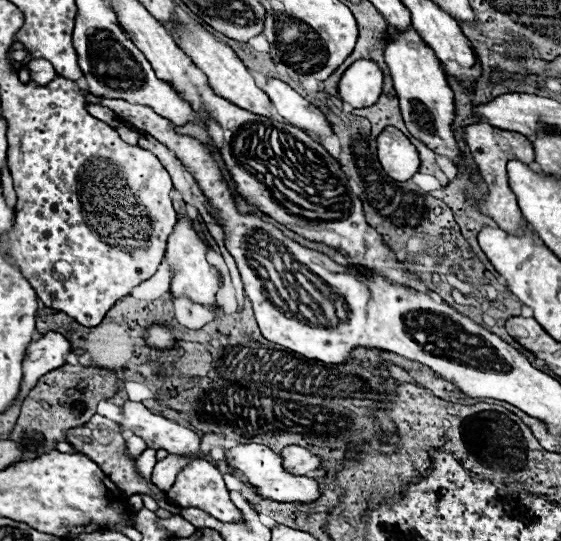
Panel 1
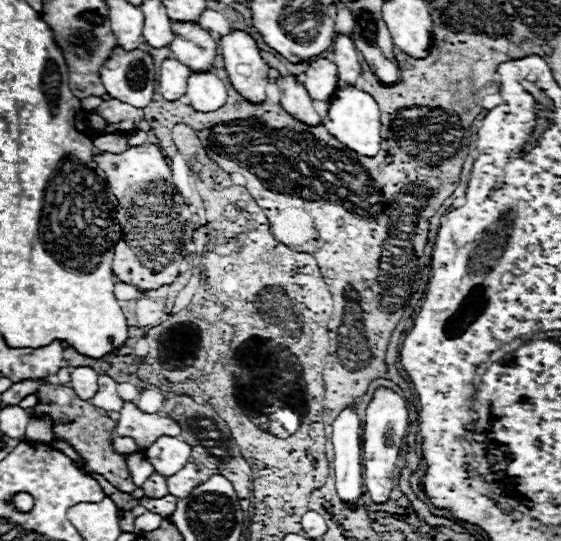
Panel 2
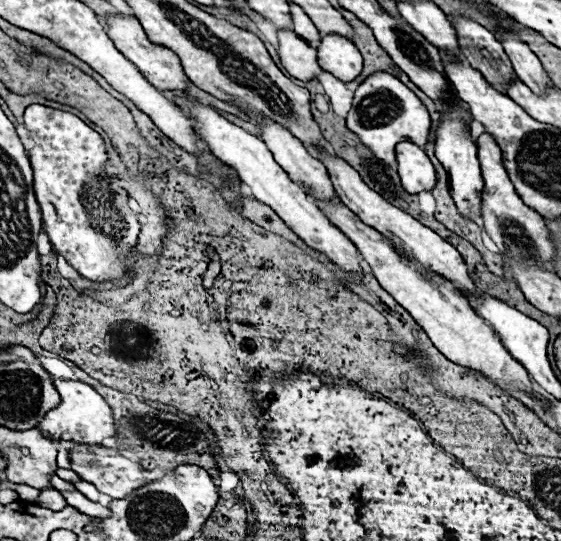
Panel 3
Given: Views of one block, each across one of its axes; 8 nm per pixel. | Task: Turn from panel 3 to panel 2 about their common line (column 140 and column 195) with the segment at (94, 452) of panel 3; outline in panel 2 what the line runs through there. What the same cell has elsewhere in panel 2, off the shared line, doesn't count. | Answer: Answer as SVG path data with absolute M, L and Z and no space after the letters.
M188 462L180 472L176 472L176 476L168 476L166 484L172 496L184 498L188 496L188 492L192 492L192 488L196 488L196 484L200 484L198 468L192 462Z

